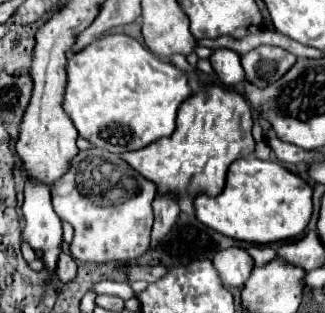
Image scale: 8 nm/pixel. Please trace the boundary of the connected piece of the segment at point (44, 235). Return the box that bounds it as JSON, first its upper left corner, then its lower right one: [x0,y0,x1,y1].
[23,178,63,274]

